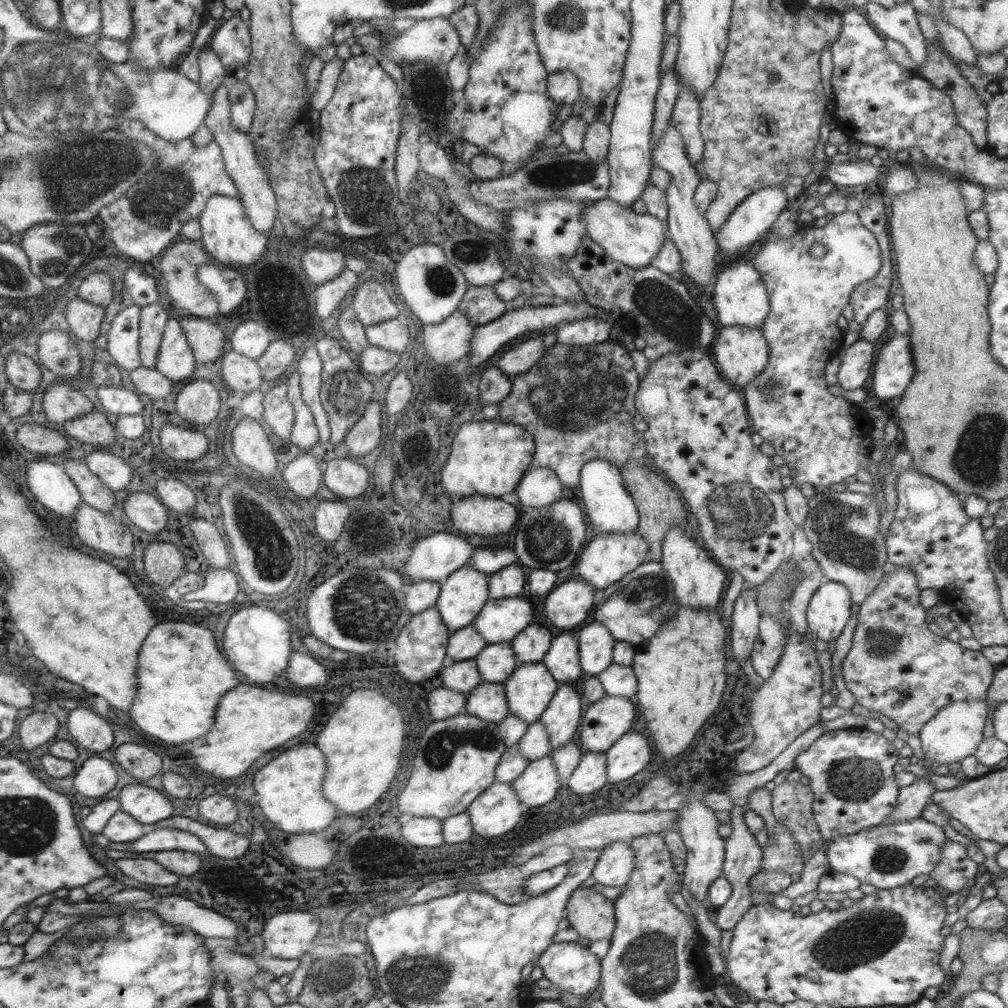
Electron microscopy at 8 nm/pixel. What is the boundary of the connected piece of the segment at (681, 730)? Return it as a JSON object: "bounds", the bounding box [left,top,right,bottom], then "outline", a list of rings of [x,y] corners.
{"bounds":[630,605,727,758],"outline":[[[679,605],[673,618],[663,622],[659,630],[649,638],[634,646],[633,662],[630,668],[637,680],[637,690],[633,698],[635,705],[647,720],[649,736],[657,748],[657,752],[663,758],[673,758],[675,754],[681,754],[687,744],[693,740],[695,730],[701,728],[701,724],[709,718],[709,714],[717,708],[723,686],[725,686],[725,674],[723,674],[723,642],[727,626],[723,624],[716,610],[693,610]]]}

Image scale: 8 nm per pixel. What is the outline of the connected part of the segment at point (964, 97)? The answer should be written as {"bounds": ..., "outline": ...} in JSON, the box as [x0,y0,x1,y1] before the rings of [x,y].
{"bounds":[916,40,988,150],"outline":[[[939,40],[930,42],[926,61],[923,66],[919,66],[916,77],[929,81],[935,88],[942,90],[951,99],[957,125],[961,126],[971,136],[973,145],[977,149],[983,150],[988,143],[987,123],[985,123],[987,111],[985,111],[984,102],[975,94],[973,87],[960,75],[949,55],[938,48],[938,42]]]}

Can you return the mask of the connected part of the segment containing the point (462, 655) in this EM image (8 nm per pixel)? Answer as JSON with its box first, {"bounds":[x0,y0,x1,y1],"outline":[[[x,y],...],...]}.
{"bounds":[446,625,485,662],"outline":[[[469,625],[449,633],[446,655],[454,662],[471,660],[485,646],[485,640],[482,640],[475,628]]]}

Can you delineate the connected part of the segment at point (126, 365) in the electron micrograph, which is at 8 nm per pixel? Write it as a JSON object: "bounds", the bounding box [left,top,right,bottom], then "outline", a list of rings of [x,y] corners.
{"bounds":[105,304,140,371],"outline":[[[131,304],[116,312],[105,336],[106,350],[118,367],[130,371],[140,366],[138,353],[140,306]]]}

